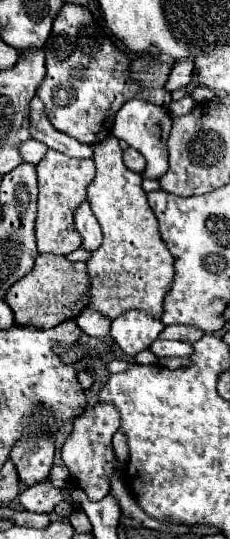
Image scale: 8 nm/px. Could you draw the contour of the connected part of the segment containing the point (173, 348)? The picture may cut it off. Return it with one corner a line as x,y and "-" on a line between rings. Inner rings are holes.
156,340
150,348
148,348
154,356
190,356
192,354
192,346
184,344
184,342
164,342
164,340

